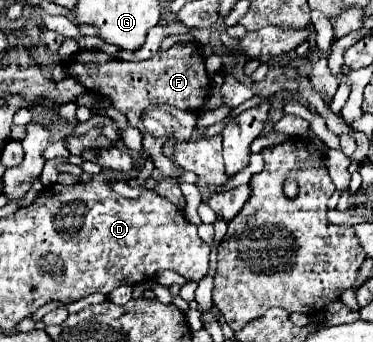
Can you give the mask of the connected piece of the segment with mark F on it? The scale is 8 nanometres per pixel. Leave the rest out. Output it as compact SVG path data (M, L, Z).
M195 42L175 44L165 52L157 52L143 62L123 62L101 50L80 50L66 64L69 76L83 84L91 94L109 98L113 108L129 118L131 126L137 126L141 114L149 106L169 104L181 110L201 110L205 98L213 90L211 78L205 72L205 62Z

